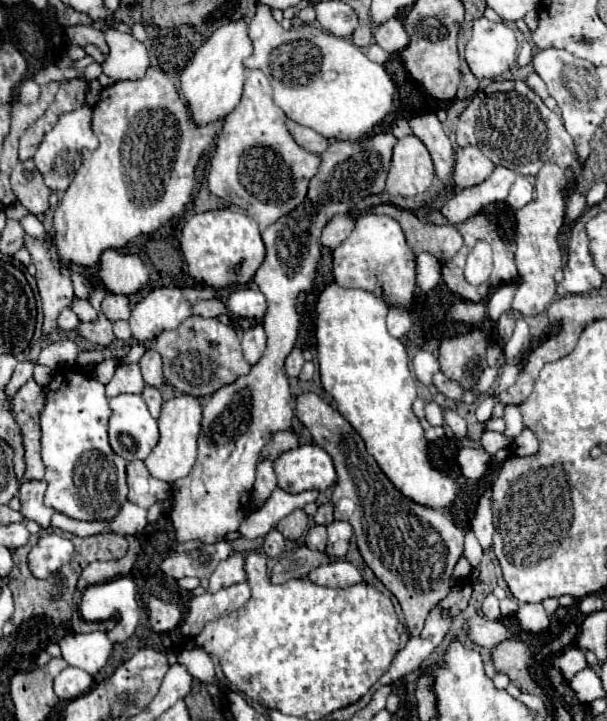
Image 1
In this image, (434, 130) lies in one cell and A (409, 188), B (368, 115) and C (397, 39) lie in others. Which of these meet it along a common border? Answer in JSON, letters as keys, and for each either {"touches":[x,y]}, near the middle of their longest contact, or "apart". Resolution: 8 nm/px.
{"A":{"touches":[424,146]},"B":"apart","C":"apart"}

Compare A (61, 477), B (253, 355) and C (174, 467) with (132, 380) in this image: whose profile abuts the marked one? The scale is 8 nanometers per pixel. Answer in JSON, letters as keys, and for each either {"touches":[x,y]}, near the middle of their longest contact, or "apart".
{"A":{"touches":[105,390]},"B":"apart","C":"apart"}

